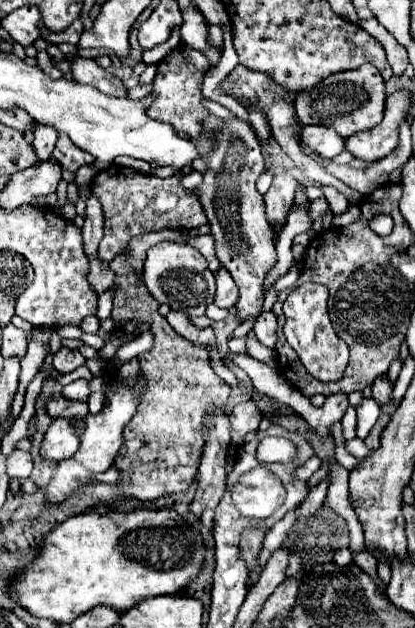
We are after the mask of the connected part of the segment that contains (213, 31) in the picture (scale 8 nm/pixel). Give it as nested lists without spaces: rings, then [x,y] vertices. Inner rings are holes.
[[[206,23],[208,25],[208,41],[210,41],[210,45],[214,45],[216,49],[224,49],[224,39],[222,39],[222,29],[218,29],[218,25],[210,25],[210,23]]]

